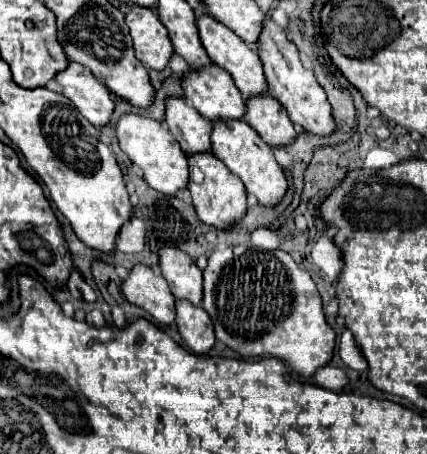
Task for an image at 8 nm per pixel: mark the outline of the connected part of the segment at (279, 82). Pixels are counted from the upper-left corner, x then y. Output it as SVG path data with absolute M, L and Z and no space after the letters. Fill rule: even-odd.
M268 20L268 24L262 30L262 36L258 42L258 54L260 54L264 74L266 74L266 80L270 86L270 96L274 96L286 108L290 120L314 136L334 134L336 122L332 118L332 110L326 100L324 88L318 84L314 72L306 70L302 66L298 48L292 42L288 42L286 32L280 26L276 26L272 20Z

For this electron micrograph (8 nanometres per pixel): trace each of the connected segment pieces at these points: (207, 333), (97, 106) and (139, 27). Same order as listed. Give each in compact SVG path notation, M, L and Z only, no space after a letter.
M176 300L176 324L182 340L194 354L208 354L216 342L212 320L202 306Z
M72 62L56 76L56 80L64 86L64 96L74 102L86 120L90 120L96 128L110 124L116 106L112 92L100 84L88 68Z
M134 6L126 16L126 24L130 28L136 58L146 68L164 70L174 48L168 38L168 30L160 22L158 14L152 12L150 8Z

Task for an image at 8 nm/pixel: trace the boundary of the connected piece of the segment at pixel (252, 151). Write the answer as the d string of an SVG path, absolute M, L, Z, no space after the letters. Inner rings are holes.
M228 120L220 124L216 122L212 130L212 152L218 160L226 164L226 168L232 174L236 174L244 182L248 194L254 194L262 206L276 206L286 196L288 180L278 162L274 160L272 148L264 144L264 140L260 140L260 136L256 136L256 132L246 122L242 120Z

